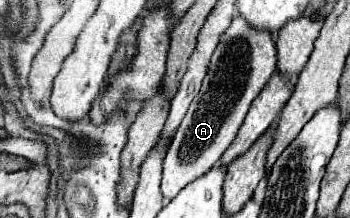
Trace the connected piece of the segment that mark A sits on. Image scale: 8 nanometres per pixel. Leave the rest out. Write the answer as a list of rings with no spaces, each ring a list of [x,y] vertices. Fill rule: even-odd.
[[[233,17],[229,31],[221,35],[221,41],[211,57],[203,87],[193,99],[165,155],[161,179],[161,193],[165,199],[173,199],[187,183],[195,181],[199,175],[205,175],[221,159],[225,149],[235,139],[253,99],[275,71],[277,47],[273,35],[269,31],[255,31],[255,27],[247,27],[243,17]]]

